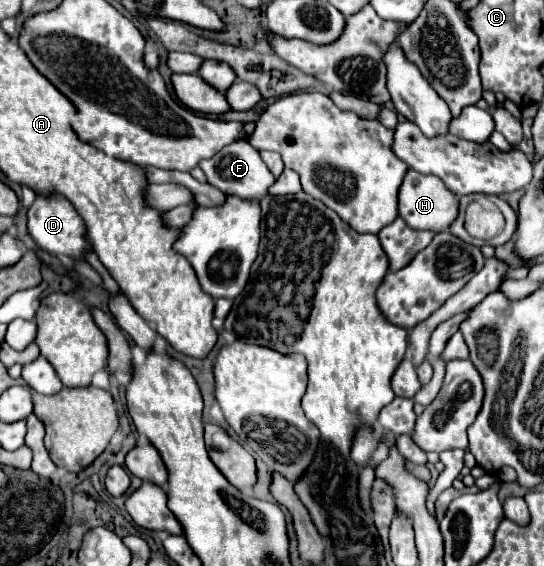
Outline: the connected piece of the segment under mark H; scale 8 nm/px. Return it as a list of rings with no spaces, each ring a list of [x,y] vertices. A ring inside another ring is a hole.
[[[409,170],[399,188],[399,216],[413,230],[433,230],[433,232],[447,230],[457,216],[457,196],[445,188],[441,178]]]

